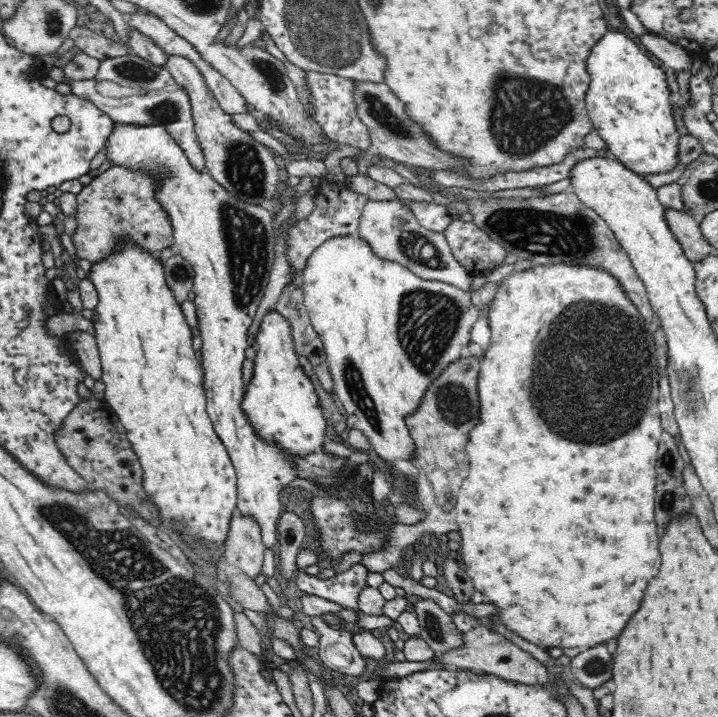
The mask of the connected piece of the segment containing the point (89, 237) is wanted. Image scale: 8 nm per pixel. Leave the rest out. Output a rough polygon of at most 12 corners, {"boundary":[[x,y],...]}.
{"boundary":[[112,166],[77,195],[79,258],[106,258],[120,235],[173,246],[148,175]]}

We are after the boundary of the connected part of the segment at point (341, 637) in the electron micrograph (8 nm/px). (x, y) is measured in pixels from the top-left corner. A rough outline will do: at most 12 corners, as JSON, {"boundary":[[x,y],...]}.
{"boundary":[[310,624],[320,632],[318,650],[326,668],[353,677],[366,670],[353,632]]}

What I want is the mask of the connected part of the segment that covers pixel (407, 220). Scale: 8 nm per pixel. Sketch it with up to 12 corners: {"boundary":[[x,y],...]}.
{"boundary":[[370,199],[358,236],[380,259],[465,291],[473,276],[404,200]]}

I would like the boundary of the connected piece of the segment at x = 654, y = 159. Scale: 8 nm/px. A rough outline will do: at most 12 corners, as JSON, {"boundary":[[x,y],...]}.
{"boundary":[[609,29],[590,51],[585,105],[641,177],[679,140],[665,70]]}

